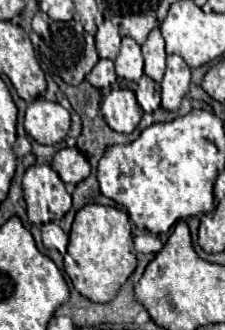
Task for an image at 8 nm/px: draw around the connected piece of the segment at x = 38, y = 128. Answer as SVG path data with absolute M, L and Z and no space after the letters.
M36 99L26 109L24 127L26 133L40 145L54 145L66 139L70 129L70 113L56 101Z

